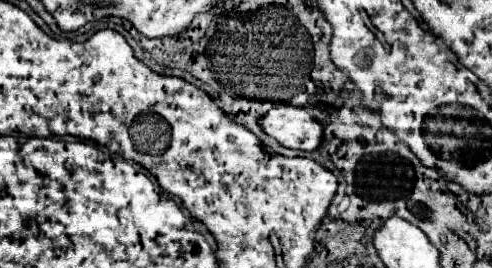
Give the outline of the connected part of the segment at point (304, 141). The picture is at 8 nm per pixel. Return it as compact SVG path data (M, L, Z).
M289 104L273 106L259 118L259 126L281 146L303 152L313 152L323 138L323 126L315 122L305 108L295 108Z

